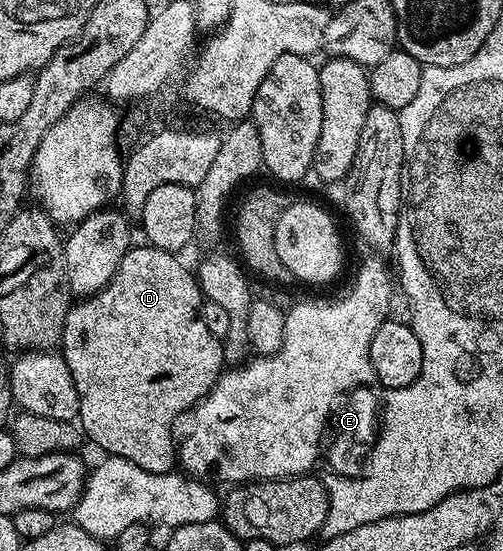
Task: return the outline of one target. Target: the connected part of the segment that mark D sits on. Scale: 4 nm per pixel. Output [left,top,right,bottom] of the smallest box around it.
[61,245,225,475]

